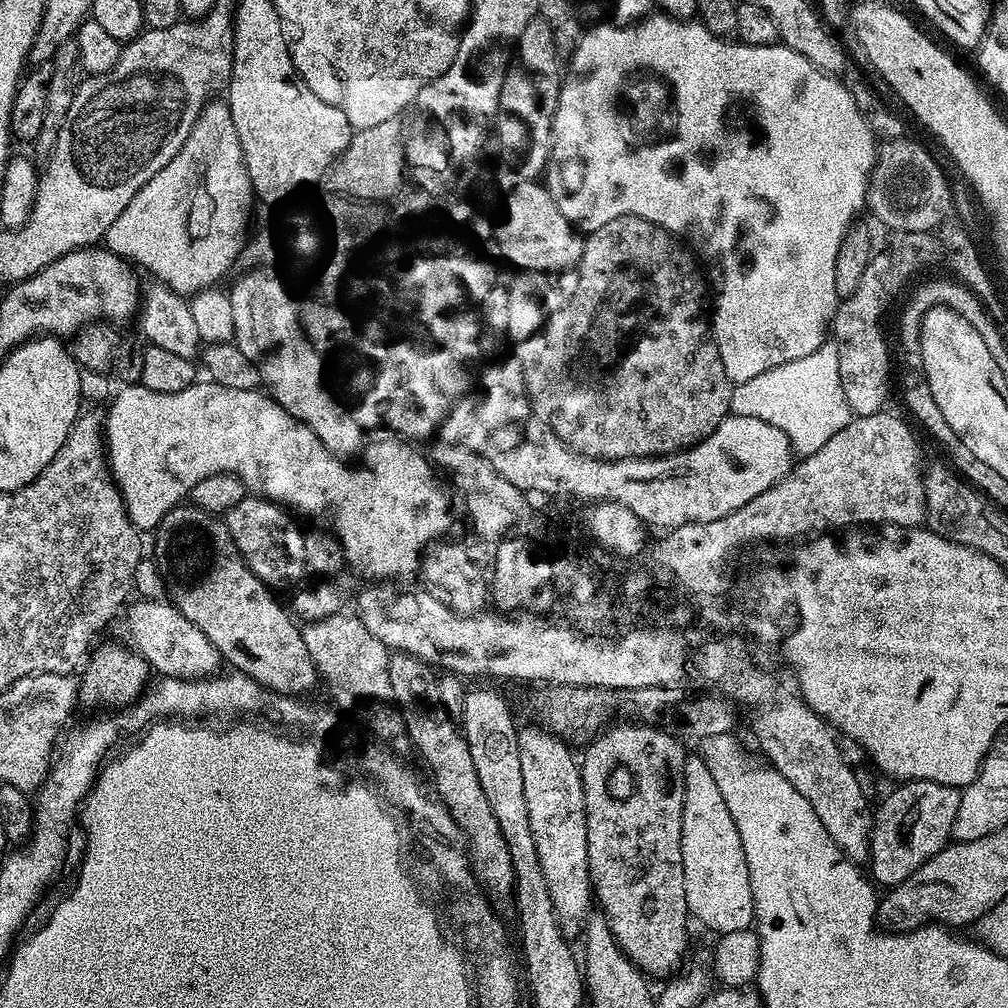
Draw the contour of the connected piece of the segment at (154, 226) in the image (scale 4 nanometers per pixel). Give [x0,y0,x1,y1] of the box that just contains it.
[102,98,254,298]

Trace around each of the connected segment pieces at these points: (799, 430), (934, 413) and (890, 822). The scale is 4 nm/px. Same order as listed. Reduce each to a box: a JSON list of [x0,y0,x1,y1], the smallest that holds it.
[[731,342,850,457],[900,281,990,453],[870,780,961,886]]

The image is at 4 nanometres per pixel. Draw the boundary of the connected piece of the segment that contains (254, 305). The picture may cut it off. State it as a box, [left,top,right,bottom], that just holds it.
[230,270,365,458]

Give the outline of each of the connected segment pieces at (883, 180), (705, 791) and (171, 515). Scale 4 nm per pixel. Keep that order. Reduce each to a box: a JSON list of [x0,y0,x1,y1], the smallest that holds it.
[[867,138,954,233],[682,754,755,935],[154,504,318,698]]

